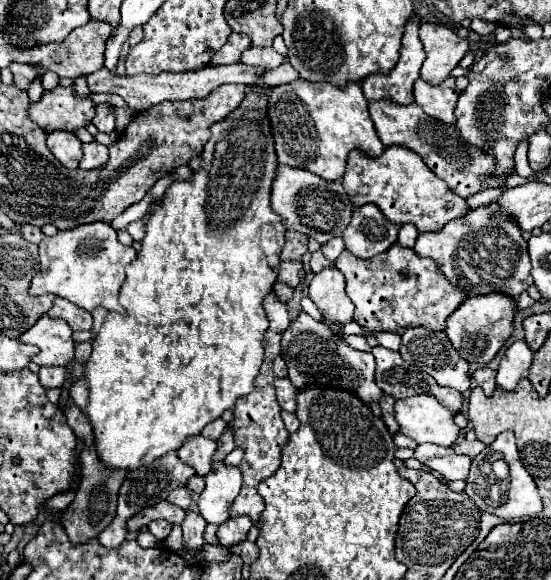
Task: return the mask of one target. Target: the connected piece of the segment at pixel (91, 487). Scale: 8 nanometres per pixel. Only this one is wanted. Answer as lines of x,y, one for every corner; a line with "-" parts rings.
68,397
66,405
60,403
60,409
64,411
66,419
68,419
68,425
72,427
72,431
76,433
76,437
82,439
84,443
84,449
80,451
80,463
82,463
82,479
80,479
80,487
76,491
76,497
74,501
68,505
68,509
60,515
60,523
64,525
66,529
66,535
68,539
72,541
72,545
78,545
78,543
84,543
84,541
90,541
90,539
96,539
104,527
108,527
112,523
112,517
116,515
116,499
118,499
118,489
122,485
122,481
126,479
126,471
122,469
108,469
98,453
96,453
96,445
94,445
94,433
92,433
92,427
90,427
90,421
88,417
76,409
74,401

